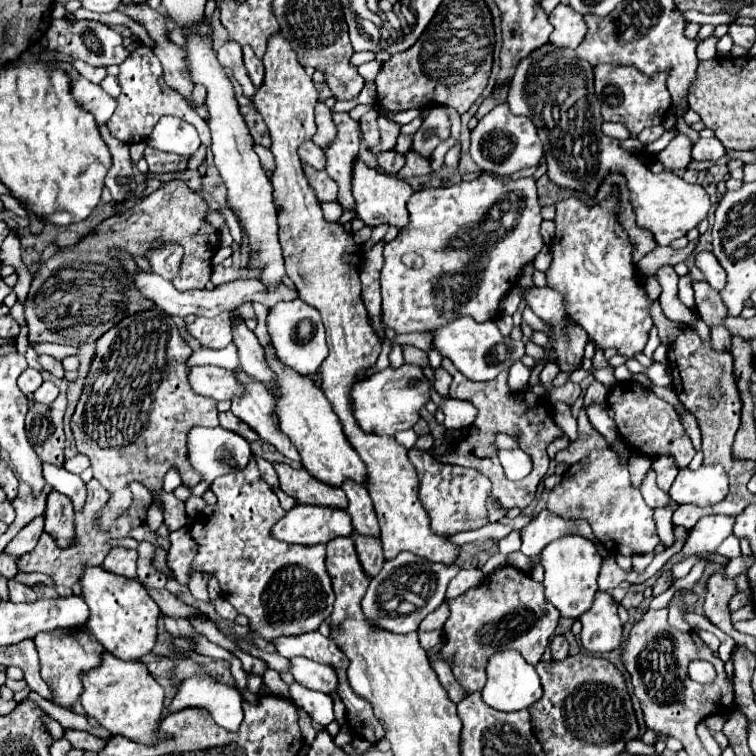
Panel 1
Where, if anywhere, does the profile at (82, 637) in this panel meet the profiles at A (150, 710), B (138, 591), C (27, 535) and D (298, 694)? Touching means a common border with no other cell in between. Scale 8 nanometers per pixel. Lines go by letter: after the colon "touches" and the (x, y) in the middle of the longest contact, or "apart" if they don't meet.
A: touches (88, 670)
B: touches (96, 639)
C: apart
D: apart

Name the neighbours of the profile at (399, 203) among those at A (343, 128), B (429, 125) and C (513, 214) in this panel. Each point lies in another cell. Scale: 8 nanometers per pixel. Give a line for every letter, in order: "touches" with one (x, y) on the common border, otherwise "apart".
A: touches (350, 182)
B: apart
C: touches (407, 211)

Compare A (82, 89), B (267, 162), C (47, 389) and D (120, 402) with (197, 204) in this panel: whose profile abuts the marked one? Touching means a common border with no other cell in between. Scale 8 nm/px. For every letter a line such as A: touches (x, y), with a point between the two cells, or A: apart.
A: apart
B: apart
C: apart
D: touches (124, 318)

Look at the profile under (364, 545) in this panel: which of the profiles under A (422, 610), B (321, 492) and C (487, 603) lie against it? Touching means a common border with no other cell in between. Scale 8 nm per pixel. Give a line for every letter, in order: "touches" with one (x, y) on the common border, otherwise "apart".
A: touches (380, 570)
B: apart
C: apart

